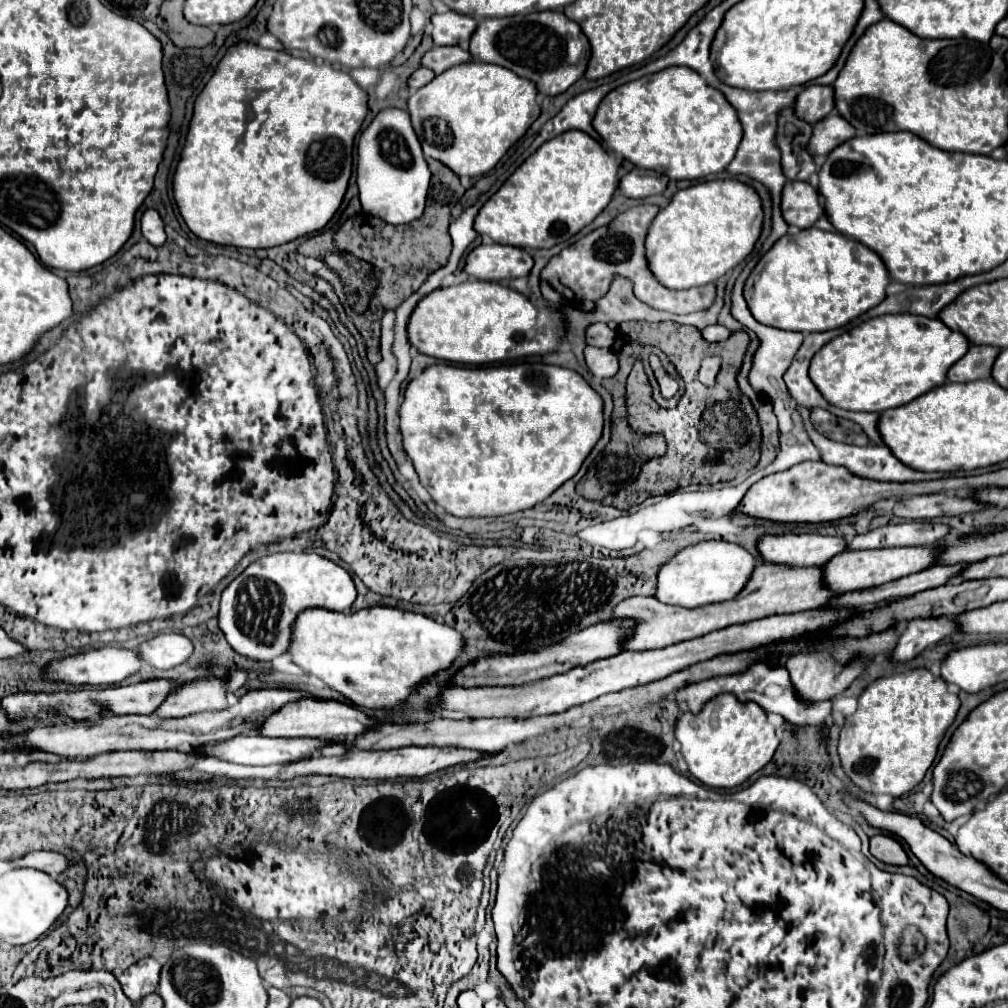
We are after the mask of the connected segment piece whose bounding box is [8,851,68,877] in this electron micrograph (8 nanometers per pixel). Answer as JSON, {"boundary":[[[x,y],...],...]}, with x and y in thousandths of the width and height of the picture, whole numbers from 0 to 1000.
{"boundary":[[[30,844],[22,850],[10,852],[8,856],[16,858],[16,860],[34,860],[34,862],[40,862],[42,866],[52,868],[52,870],[56,870],[58,866],[62,866],[67,860],[67,852],[54,844]]]}

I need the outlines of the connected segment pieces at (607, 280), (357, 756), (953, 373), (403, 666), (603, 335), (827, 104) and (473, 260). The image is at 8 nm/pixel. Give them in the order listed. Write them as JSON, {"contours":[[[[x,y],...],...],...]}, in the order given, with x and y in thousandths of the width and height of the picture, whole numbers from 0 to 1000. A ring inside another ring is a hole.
{"contours":[[[[633,203],[623,207],[621,211],[613,213],[607,219],[607,223],[583,231],[579,237],[571,239],[569,243],[563,243],[552,255],[548,255],[546,263],[538,267],[538,277],[544,277],[546,283],[563,299],[597,297],[601,293],[601,285],[605,285],[609,275],[621,275],[629,283],[629,293],[637,301],[645,303],[647,307],[681,313],[704,305],[710,291],[708,281],[681,287],[681,289],[665,289],[653,283],[649,275],[645,275],[645,269],[641,267],[641,255],[639,255],[639,237],[643,231],[643,223],[651,215],[651,211],[653,205],[649,203]]],[[[397,741],[397,743],[385,743],[385,745],[363,745],[363,743],[345,743],[335,749],[319,749],[310,753],[300,753],[292,759],[286,759],[278,773],[290,773],[296,769],[333,769],[333,771],[347,771],[347,773],[393,773],[393,771],[419,771],[433,767],[437,763],[448,761],[452,757],[462,757],[478,751],[476,745],[464,745],[464,743],[435,743],[435,741]]],[[[964,342],[960,350],[942,364],[940,378],[958,380],[958,378],[982,376],[982,364],[988,352],[990,346],[978,346],[978,342]]],[[[375,600],[353,608],[333,608],[319,602],[302,604],[288,624],[284,648],[290,658],[363,703],[393,701],[403,695],[419,672],[446,662],[458,644],[458,632],[448,622],[411,606]]],[[[587,320],[581,326],[581,338],[589,344],[605,344],[609,340],[611,328],[607,328],[601,320]]],[[[806,84],[800,86],[792,96],[788,104],[788,112],[792,118],[798,118],[800,114],[810,116],[812,120],[819,116],[827,108],[827,88],[825,84]]],[[[488,241],[468,247],[462,253],[460,269],[476,279],[498,279],[524,273],[528,263],[530,259],[524,249]]]]}

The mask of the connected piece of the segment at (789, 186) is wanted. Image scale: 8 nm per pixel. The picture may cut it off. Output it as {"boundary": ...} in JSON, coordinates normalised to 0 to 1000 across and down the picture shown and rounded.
{"boundary":[[[782,180],[778,184],[774,207],[778,219],[782,223],[790,223],[792,227],[806,225],[808,219],[815,213],[812,189],[798,180]]]}

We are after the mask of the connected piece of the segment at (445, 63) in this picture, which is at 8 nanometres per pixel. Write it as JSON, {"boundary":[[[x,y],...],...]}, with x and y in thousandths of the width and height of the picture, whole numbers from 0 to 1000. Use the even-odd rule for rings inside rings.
{"boundary":[[[431,45],[421,57],[419,57],[419,66],[425,66],[429,68],[431,72],[438,72],[450,64],[456,64],[456,63],[462,63],[466,61],[466,53],[460,51],[458,47],[450,45],[450,47],[435,47]]]}

